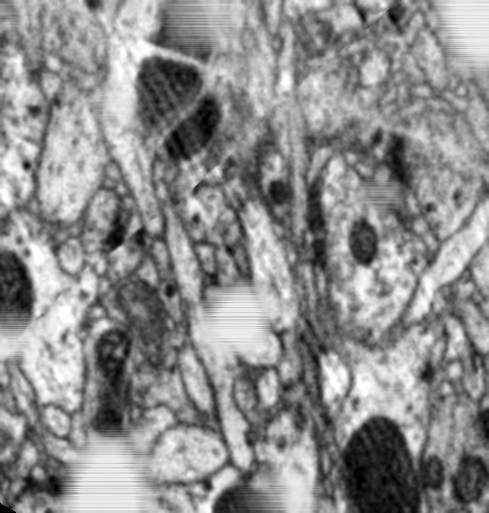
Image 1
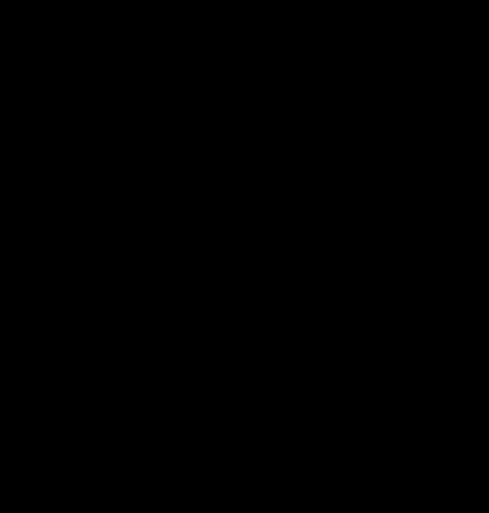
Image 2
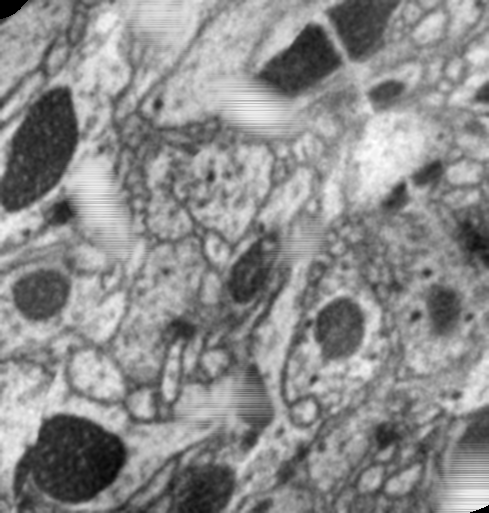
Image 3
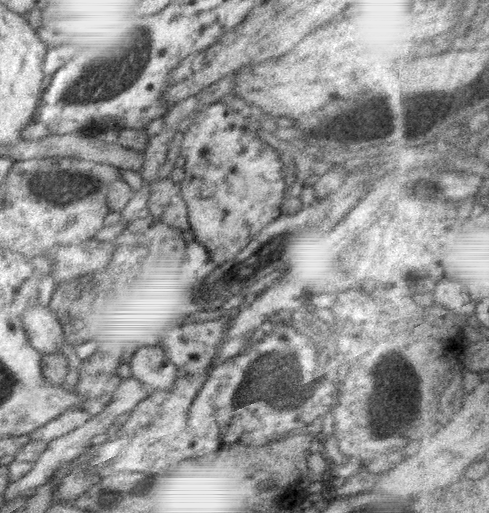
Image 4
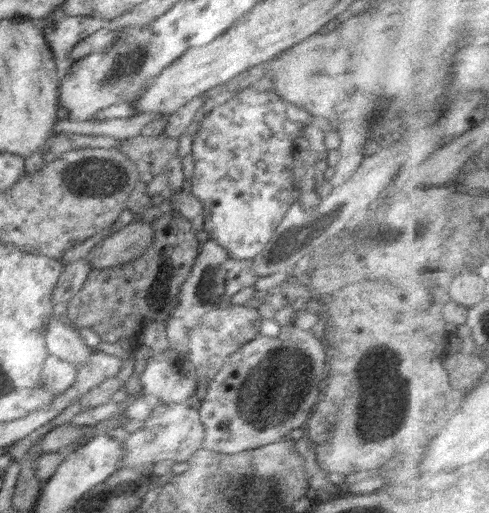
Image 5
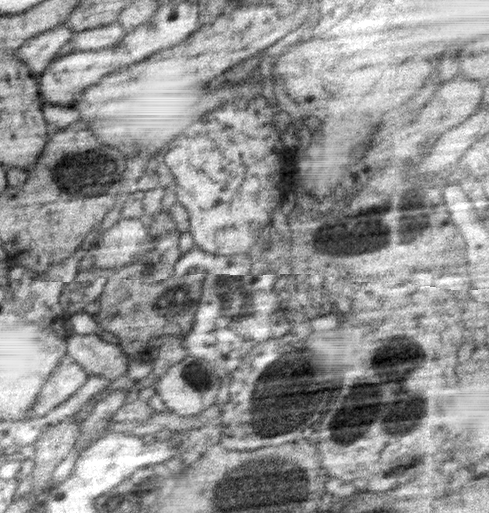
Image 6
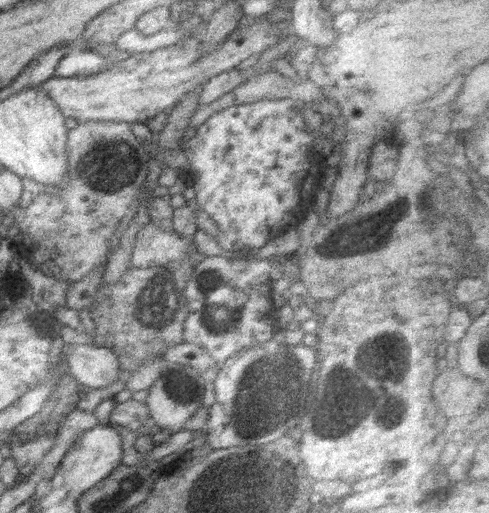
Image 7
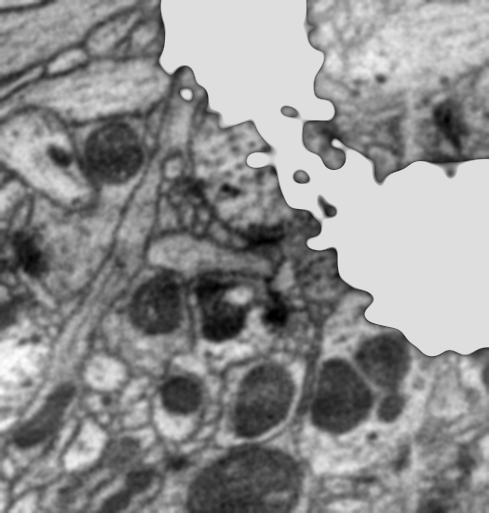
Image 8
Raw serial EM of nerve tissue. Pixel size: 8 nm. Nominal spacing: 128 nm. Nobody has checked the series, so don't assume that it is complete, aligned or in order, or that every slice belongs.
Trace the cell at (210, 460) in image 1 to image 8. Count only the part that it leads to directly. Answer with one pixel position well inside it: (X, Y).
(104, 372)

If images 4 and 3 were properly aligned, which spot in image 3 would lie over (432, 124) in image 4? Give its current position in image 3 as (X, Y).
(370, 29)

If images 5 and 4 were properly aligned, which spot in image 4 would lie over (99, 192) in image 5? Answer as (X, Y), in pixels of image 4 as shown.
(86, 198)

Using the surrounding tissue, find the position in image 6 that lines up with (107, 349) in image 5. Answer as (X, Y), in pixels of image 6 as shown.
(124, 348)

